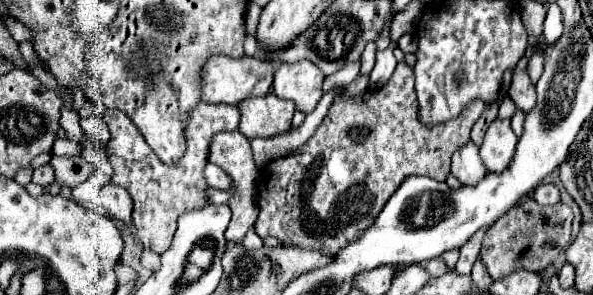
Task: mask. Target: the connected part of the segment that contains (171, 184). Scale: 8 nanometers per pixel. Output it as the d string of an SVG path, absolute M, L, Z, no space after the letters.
M201 103L195 107L191 113L191 119L185 121L187 131L187 153L183 155L183 161L179 161L177 167L163 165L159 157L153 153L153 149L145 143L141 131L135 127L135 123L127 117L127 113L119 109L107 109L105 111L105 121L109 125L111 139L107 143L107 153L109 161L113 165L113 177L111 183L125 187L133 201L133 225L137 231L137 237L143 243L143 249L163 253L167 249L167 243L171 243L175 231L177 231L177 217L189 209L199 209L207 205L207 189L209 185L205 183L203 169L207 165L207 153L209 153L209 143L215 133L219 131L233 131L237 129L241 119L239 107L237 105L209 105Z

